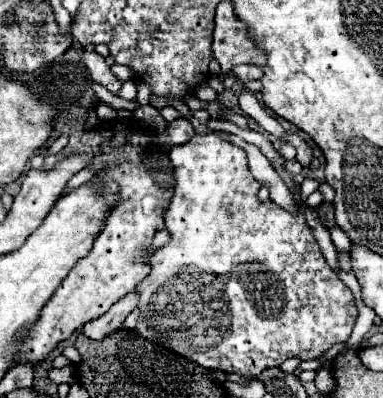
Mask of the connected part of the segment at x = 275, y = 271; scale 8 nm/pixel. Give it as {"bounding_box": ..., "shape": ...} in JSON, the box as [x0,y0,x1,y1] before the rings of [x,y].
{"bounding_box":[135,133,357,377],"shape":[[[209,133],[209,135],[195,135],[189,143],[179,145],[179,147],[171,147],[169,157],[175,167],[175,179],[177,179],[173,199],[165,211],[165,229],[169,231],[171,241],[165,243],[155,253],[147,255],[145,263],[151,267],[151,271],[135,287],[135,291],[139,291],[137,309],[141,311],[139,319],[137,319],[137,329],[135,329],[139,333],[139,337],[151,339],[157,345],[167,347],[167,349],[179,353],[181,357],[185,357],[205,369],[219,369],[223,373],[237,373],[241,377],[259,377],[263,373],[263,369],[279,367],[289,357],[299,357],[303,361],[305,359],[319,359],[335,343],[347,341],[351,335],[351,329],[355,325],[355,319],[357,319],[357,305],[355,305],[355,297],[351,295],[351,289],[347,285],[343,285],[337,279],[337,273],[327,265],[327,261],[323,259],[321,249],[313,237],[313,231],[307,225],[303,225],[301,215],[291,215],[271,201],[257,199],[261,185],[249,171],[245,151],[239,149],[237,145],[225,141],[219,133]]]}

